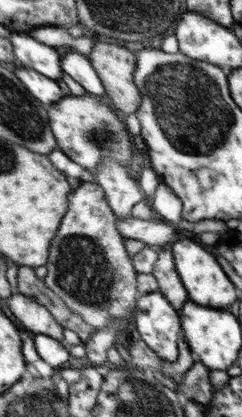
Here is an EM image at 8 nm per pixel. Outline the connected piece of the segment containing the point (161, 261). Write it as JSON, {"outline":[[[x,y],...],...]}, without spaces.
{"outline":[[[159,248],[157,250],[158,256],[154,261],[151,275],[156,279],[157,290],[167,297],[172,308],[175,308],[176,312],[178,312],[178,309],[190,298],[187,296],[187,290],[175,270],[175,264],[172,264],[172,256],[170,256],[169,249]]]}

